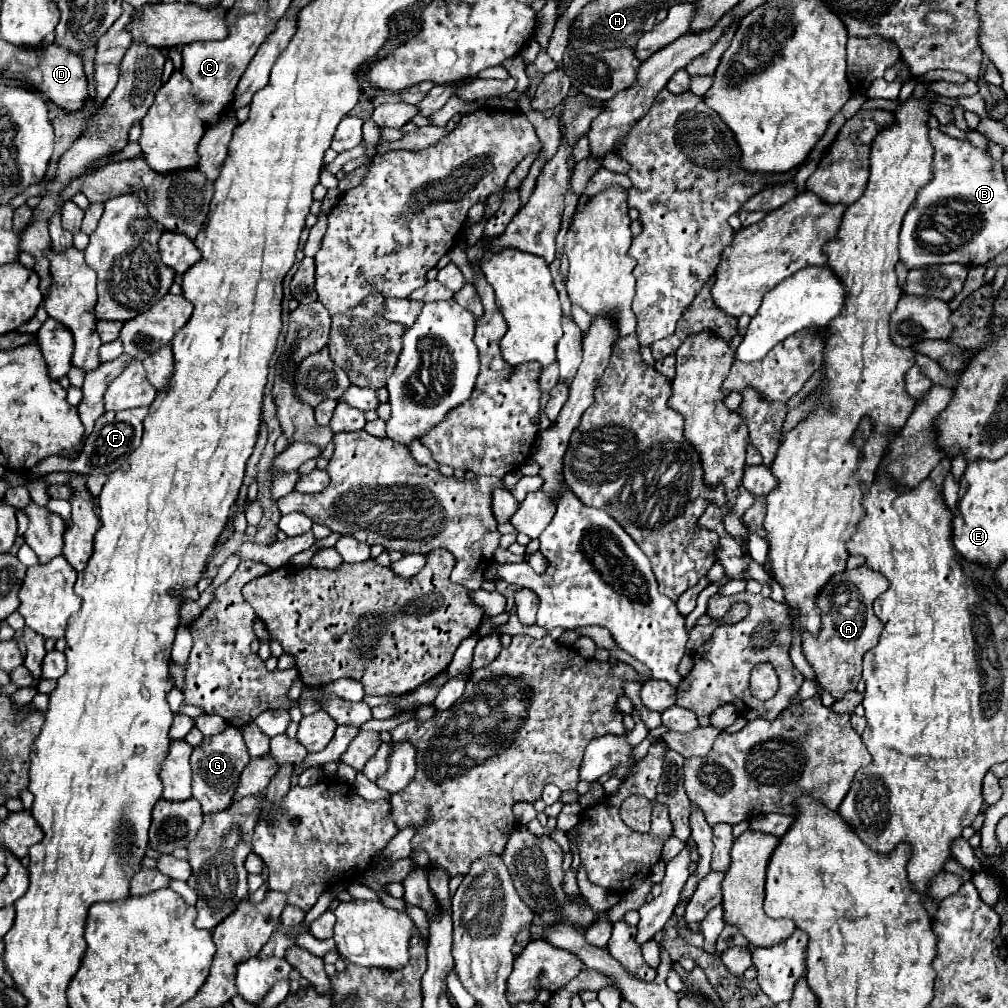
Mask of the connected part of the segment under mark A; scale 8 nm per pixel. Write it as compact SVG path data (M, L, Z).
M860 566L856 570L840 572L818 594L822 628L816 638L810 634L802 634L802 652L814 668L820 686L836 700L842 700L846 692L856 688L862 678L862 656L874 644L878 644L882 622L874 616L872 604L882 592L886 592L886 588L888 580L882 574L870 572L868 568Z

